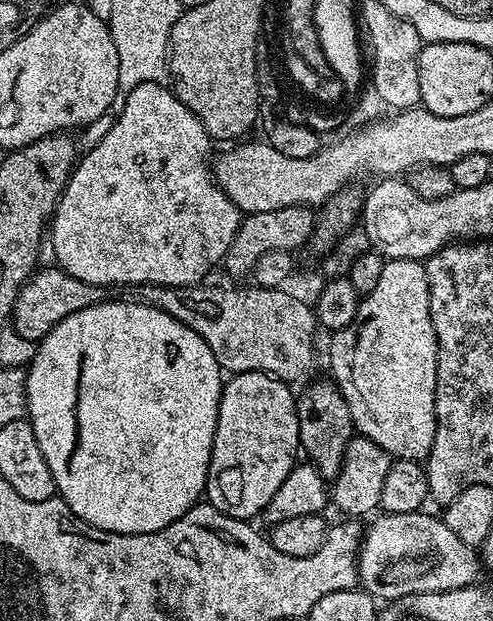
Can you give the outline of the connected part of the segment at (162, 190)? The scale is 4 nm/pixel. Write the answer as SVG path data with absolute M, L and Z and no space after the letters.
M144 82L136 86L126 96L124 106L117 109L118 117L114 125L91 146L81 153L80 159L74 165L74 171L70 173L70 181L66 183L66 189L58 199L58 206L54 209L52 223L48 228L48 244L54 247L54 256L57 267L63 268L72 278L80 278L80 282L95 284L97 288L109 289L110 284L155 284L156 286L168 286L169 288L192 288L201 285L207 279L206 276L214 267L221 265L226 258L226 251L232 246L232 238L236 238L236 230L242 225L243 213L224 194L224 190L214 179L212 171L212 155L210 156L210 144L212 137L204 130L200 118L188 110L184 102L174 93L173 87L156 82Z

